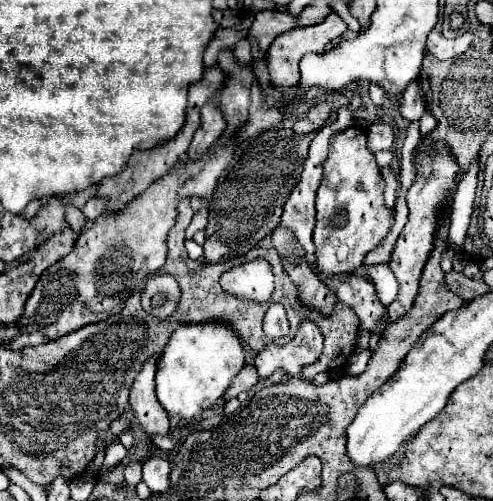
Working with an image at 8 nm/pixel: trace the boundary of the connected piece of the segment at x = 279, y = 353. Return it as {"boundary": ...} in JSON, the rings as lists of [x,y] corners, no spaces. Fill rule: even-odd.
{"boundary":[[[304,320],[292,342],[278,346],[270,344],[256,356],[256,370],[260,378],[284,370],[288,376],[300,376],[302,368],[314,364],[322,354],[322,332],[314,322]]]}

